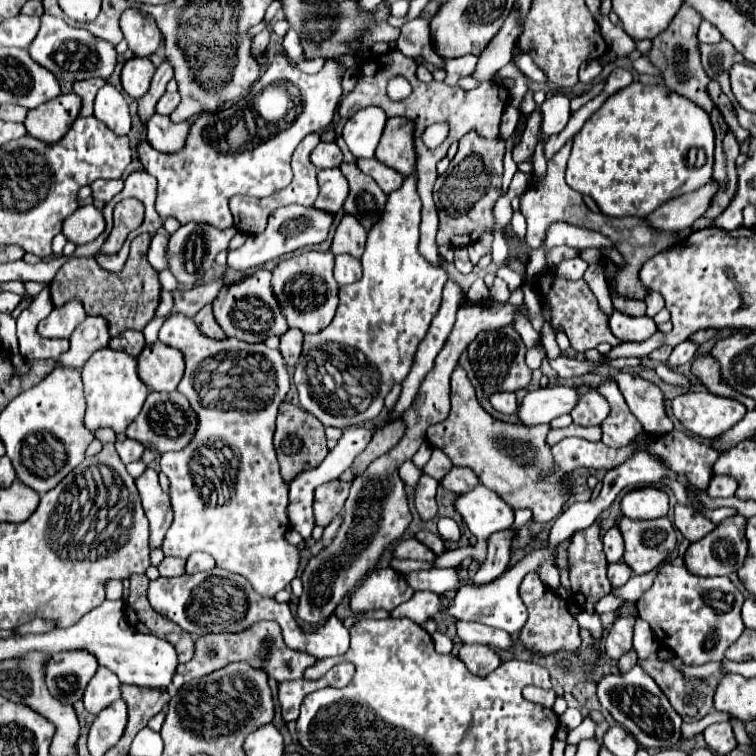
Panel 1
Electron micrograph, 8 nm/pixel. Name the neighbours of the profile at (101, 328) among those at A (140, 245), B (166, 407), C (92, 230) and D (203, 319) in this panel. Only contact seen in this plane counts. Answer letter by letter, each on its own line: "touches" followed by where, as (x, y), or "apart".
A: touches (106, 321)
B: apart
C: apart
D: apart

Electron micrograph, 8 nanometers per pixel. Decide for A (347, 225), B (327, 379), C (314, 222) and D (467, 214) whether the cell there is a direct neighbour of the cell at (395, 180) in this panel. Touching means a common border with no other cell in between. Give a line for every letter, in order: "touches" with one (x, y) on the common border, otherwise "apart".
A: apart
B: touches (398, 188)
C: apart
D: apart

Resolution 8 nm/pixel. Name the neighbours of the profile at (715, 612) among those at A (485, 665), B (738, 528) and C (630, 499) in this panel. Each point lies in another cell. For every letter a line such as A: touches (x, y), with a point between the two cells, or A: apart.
A: apart
B: touches (701, 575)
C: apart

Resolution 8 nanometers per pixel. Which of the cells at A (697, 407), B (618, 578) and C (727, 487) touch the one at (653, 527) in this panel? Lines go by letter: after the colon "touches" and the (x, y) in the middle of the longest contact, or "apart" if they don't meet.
A: apart
B: touches (628, 566)
C: apart

